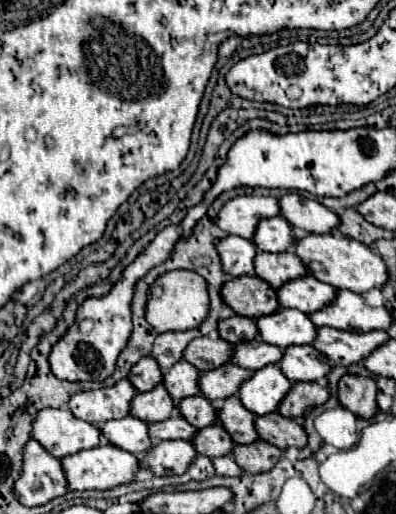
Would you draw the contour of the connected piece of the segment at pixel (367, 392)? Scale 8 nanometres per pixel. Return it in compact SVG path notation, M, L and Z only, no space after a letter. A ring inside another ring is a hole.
M345 374L339 380L339 402L355 416L371 418L377 412L377 384L373 378Z

